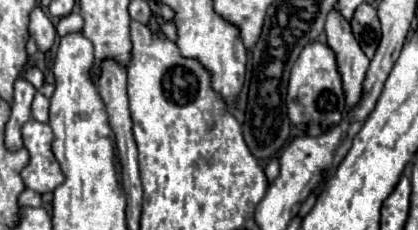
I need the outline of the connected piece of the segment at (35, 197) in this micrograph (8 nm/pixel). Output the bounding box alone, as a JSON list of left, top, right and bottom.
[19,188,41,206]

